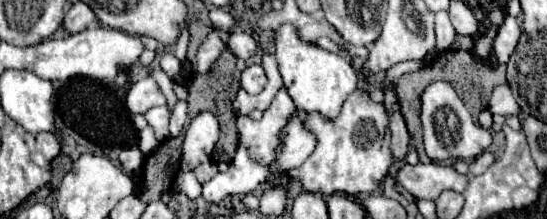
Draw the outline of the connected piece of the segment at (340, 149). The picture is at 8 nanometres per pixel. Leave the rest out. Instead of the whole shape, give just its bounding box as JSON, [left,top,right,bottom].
[285,89,393,195]

